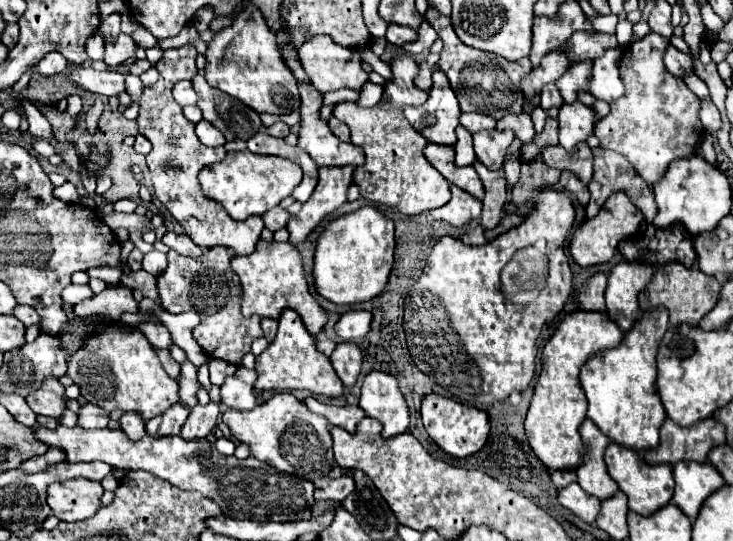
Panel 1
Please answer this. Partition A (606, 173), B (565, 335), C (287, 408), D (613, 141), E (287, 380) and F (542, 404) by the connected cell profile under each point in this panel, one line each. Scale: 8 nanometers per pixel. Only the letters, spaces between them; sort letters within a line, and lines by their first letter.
A
B F
C
D
E

